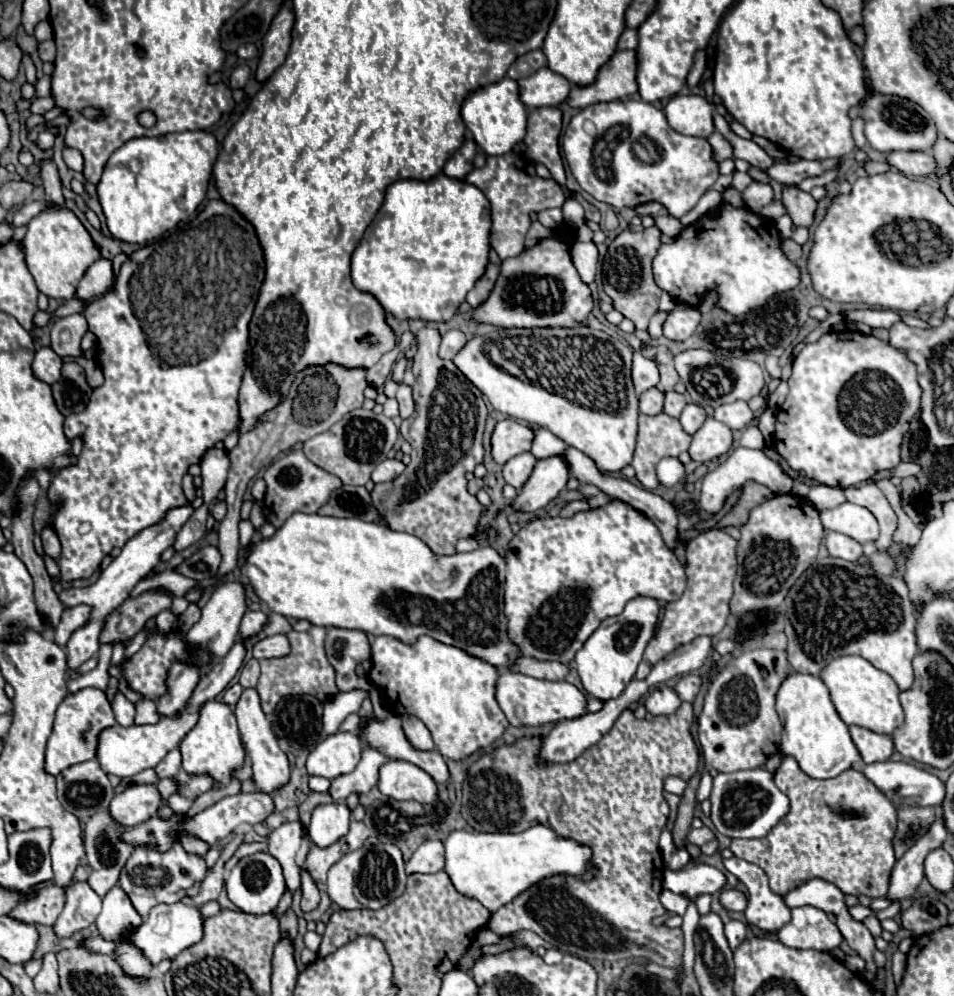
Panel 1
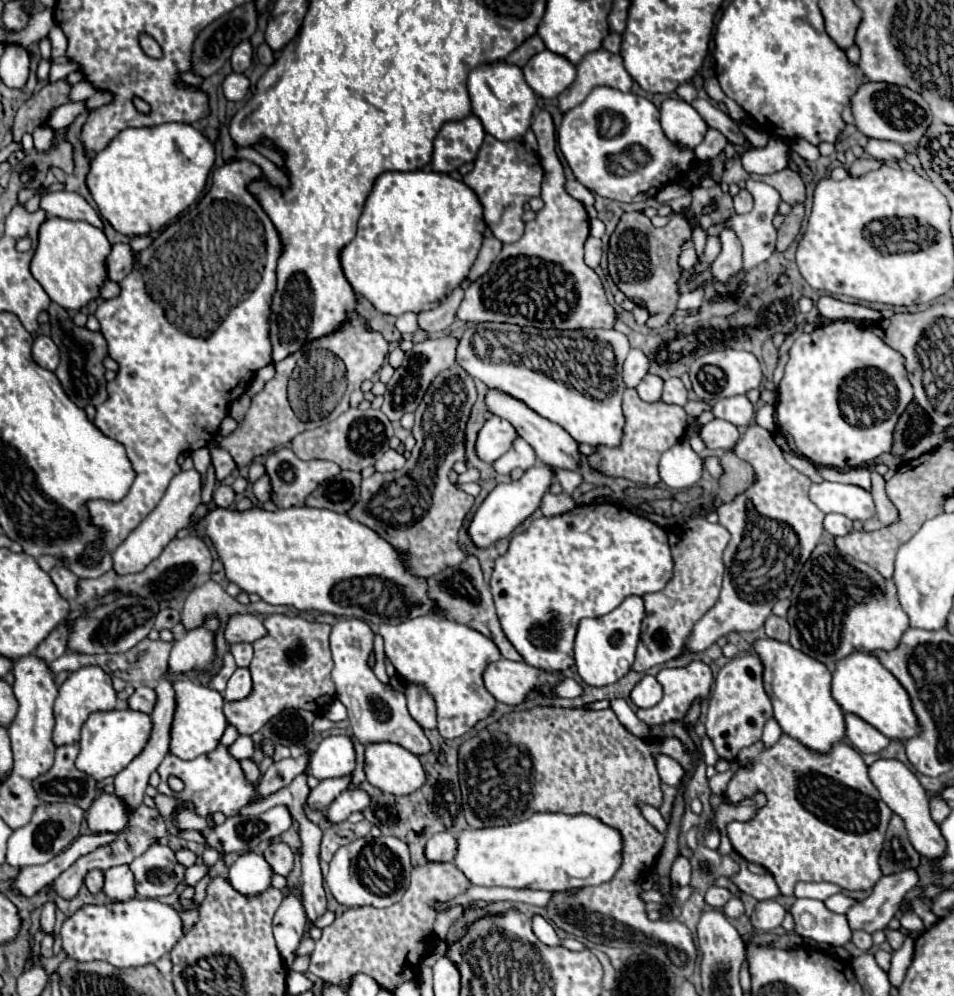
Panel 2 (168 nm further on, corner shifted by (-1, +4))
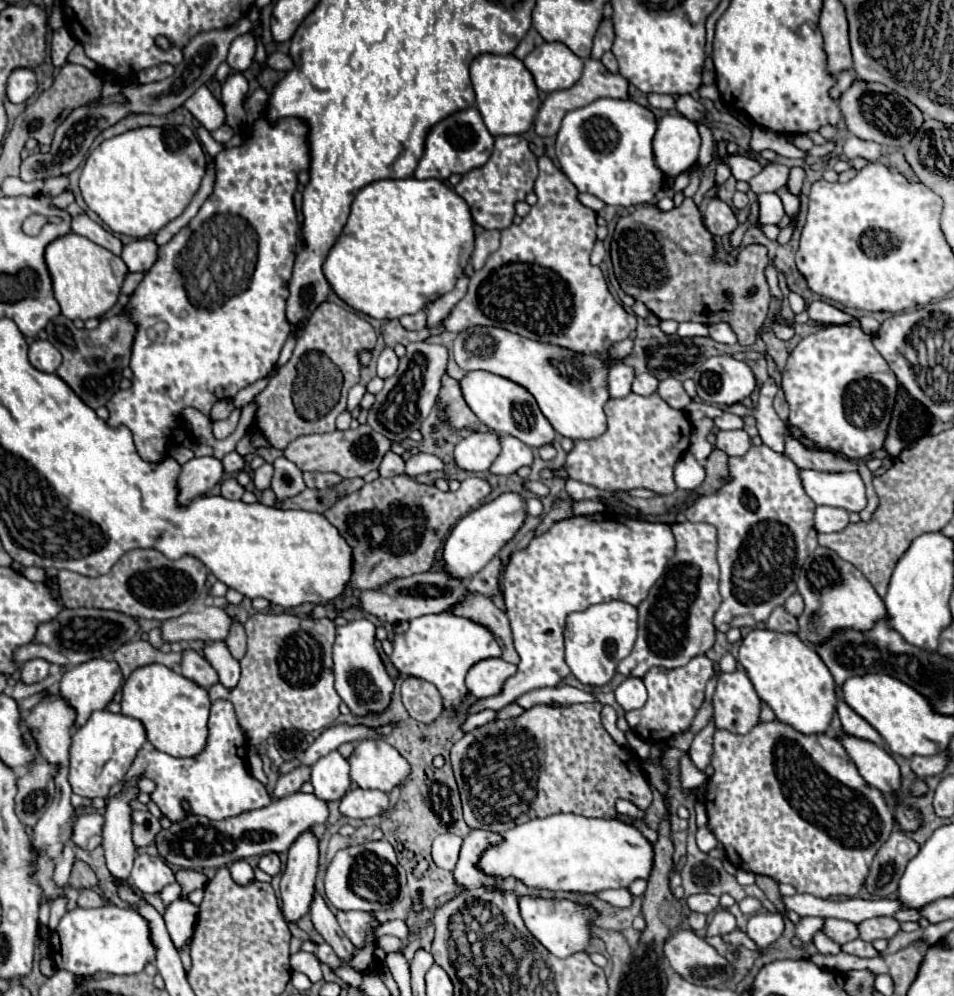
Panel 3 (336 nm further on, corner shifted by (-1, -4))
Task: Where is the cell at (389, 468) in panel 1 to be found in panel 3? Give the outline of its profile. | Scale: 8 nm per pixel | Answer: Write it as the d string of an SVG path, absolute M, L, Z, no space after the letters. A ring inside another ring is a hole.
M388 452L388 454L384 456L378 472L380 472L380 476L384 476L384 478L392 478L392 476L404 474L404 460L402 460L398 454Z

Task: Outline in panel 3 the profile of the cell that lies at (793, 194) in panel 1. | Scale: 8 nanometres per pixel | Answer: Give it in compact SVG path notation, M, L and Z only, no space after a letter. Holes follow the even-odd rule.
M770 164L770 166L764 166L764 170L756 174L748 184L750 184L750 190L756 194L778 192L788 184L788 176L790 176L790 168L780 164Z

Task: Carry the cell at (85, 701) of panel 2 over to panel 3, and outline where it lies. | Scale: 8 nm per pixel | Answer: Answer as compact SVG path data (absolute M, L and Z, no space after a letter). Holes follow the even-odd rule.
M96 658L96 660L92 660L92 662L84 662L84 664L80 664L80 666L70 668L70 670L62 676L58 692L60 692L60 696L62 696L62 698L74 708L74 712L76 712L74 728L84 726L84 722L88 722L88 718L90 718L90 714L92 714L94 710L104 710L104 708L112 702L116 690L122 686L122 680L124 680L124 678L122 678L122 674L120 674L120 668L116 666L116 662L102 660L102 658Z

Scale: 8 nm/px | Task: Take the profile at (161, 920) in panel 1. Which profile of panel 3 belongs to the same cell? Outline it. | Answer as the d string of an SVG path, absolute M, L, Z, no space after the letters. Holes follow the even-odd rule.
M106 904L100 908L74 908L66 912L56 932L50 936L50 958L58 970L68 970L78 976L92 976L96 972L130 976L138 974L146 964L156 960L156 948L150 938L150 922L140 912L134 908L118 908L114 904Z

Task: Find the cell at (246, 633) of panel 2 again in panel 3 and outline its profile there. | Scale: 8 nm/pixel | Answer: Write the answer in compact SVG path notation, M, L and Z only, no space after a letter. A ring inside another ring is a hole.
M208 606L200 612L188 612L180 618L162 622L162 636L166 642L224 642L234 620L216 606Z

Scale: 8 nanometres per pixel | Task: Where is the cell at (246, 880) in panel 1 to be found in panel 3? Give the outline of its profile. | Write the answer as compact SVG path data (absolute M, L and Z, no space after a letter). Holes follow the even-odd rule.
M246 860L234 862L230 866L230 874L232 874L232 880L240 886L248 886L250 882L254 882L254 868Z

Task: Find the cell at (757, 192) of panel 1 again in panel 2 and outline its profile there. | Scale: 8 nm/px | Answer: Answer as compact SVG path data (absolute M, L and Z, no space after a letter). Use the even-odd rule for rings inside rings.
M748 180L746 182L746 190L754 196L752 212L735 214L724 223L711 226L710 234L720 232L722 228L732 228L738 234L740 242L744 244L744 272L750 272L754 266L758 266L760 262L768 260L772 256L772 252L776 250L776 228L772 226L772 218L778 212L778 206L780 206L782 198L780 198L780 194L776 194L776 190L772 186L768 186L764 182Z

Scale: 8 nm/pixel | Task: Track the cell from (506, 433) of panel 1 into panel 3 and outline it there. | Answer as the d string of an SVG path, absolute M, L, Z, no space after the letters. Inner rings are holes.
M486 430L486 432L472 432L462 438L454 450L456 464L468 472L486 472L492 462L498 458L500 434Z

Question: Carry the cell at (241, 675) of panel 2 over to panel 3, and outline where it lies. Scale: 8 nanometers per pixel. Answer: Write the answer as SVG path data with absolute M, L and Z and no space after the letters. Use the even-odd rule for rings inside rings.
M212 642L204 648L206 660L214 666L214 670L220 674L220 684L228 690L234 690L240 680L240 664L232 658L224 642Z

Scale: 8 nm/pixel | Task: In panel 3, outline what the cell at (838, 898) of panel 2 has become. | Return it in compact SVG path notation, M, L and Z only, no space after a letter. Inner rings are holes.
M802 918L802 922L796 926L796 936L802 942L808 942L808 936L812 936L822 926L824 926L824 920L822 918Z

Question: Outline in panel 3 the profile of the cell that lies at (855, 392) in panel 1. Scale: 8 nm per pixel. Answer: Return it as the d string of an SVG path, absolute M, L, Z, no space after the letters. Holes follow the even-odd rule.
M830 324L792 350L782 372L782 390L790 406L788 422L800 428L814 448L842 454L848 460L866 460L886 440L898 382L860 326Z

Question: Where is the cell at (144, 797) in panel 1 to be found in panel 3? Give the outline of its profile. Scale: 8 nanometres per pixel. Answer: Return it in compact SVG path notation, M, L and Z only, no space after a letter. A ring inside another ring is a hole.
M98 812L82 814L74 822L74 834L72 840L84 850L94 850L102 844L102 826L104 826L104 816Z

